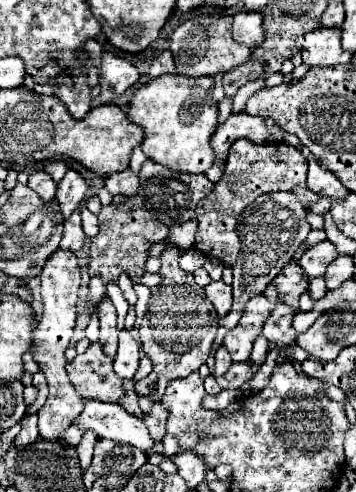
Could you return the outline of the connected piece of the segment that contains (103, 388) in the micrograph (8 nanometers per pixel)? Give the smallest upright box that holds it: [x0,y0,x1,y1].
[66,342,126,402]

